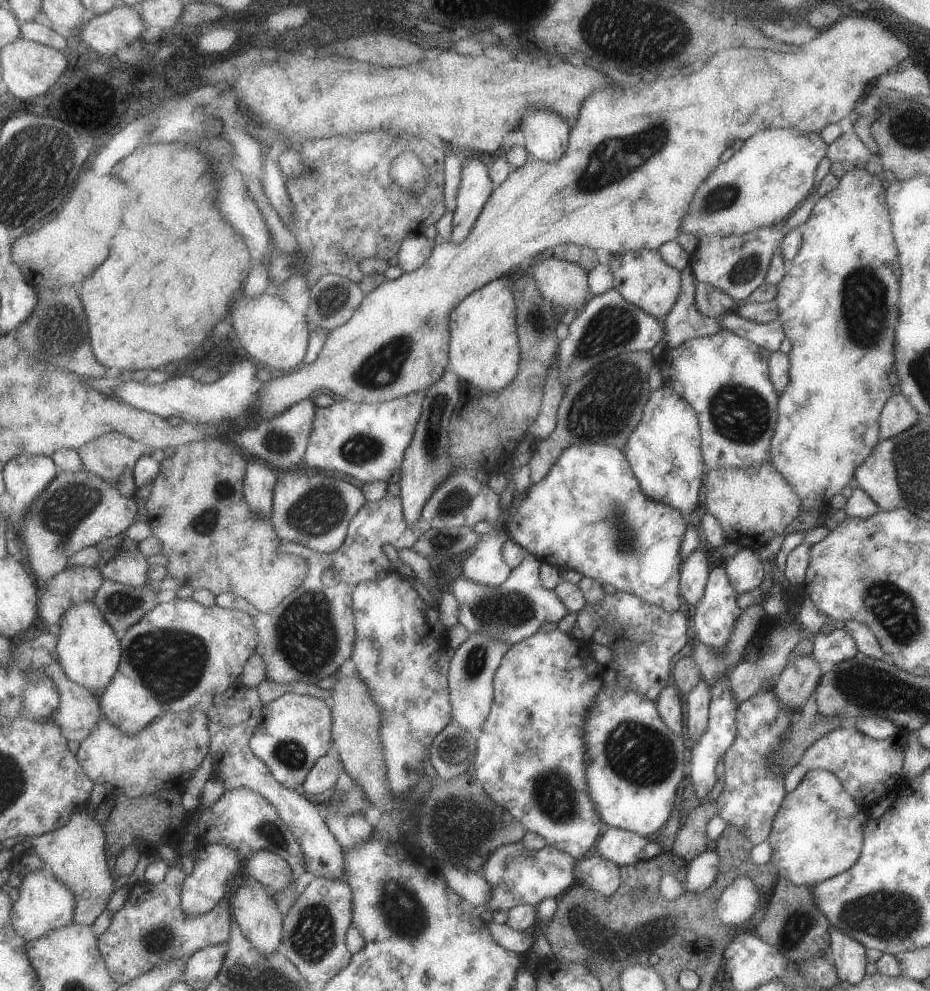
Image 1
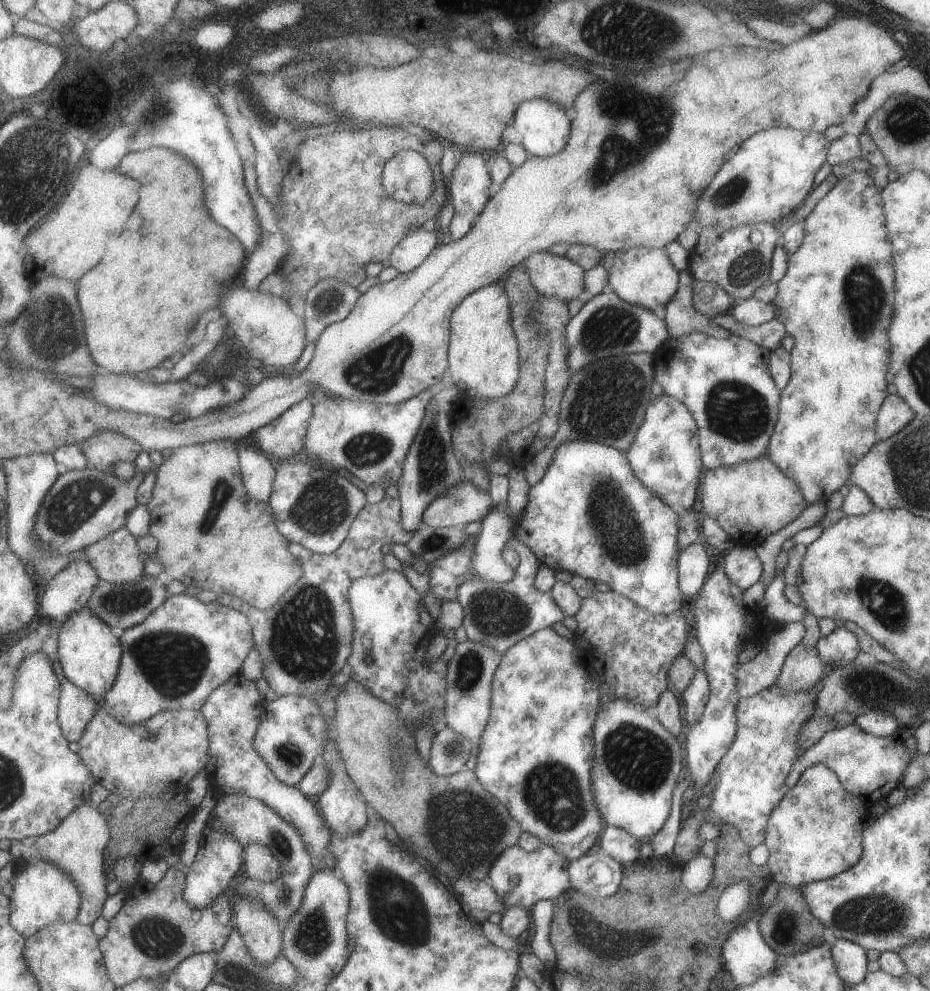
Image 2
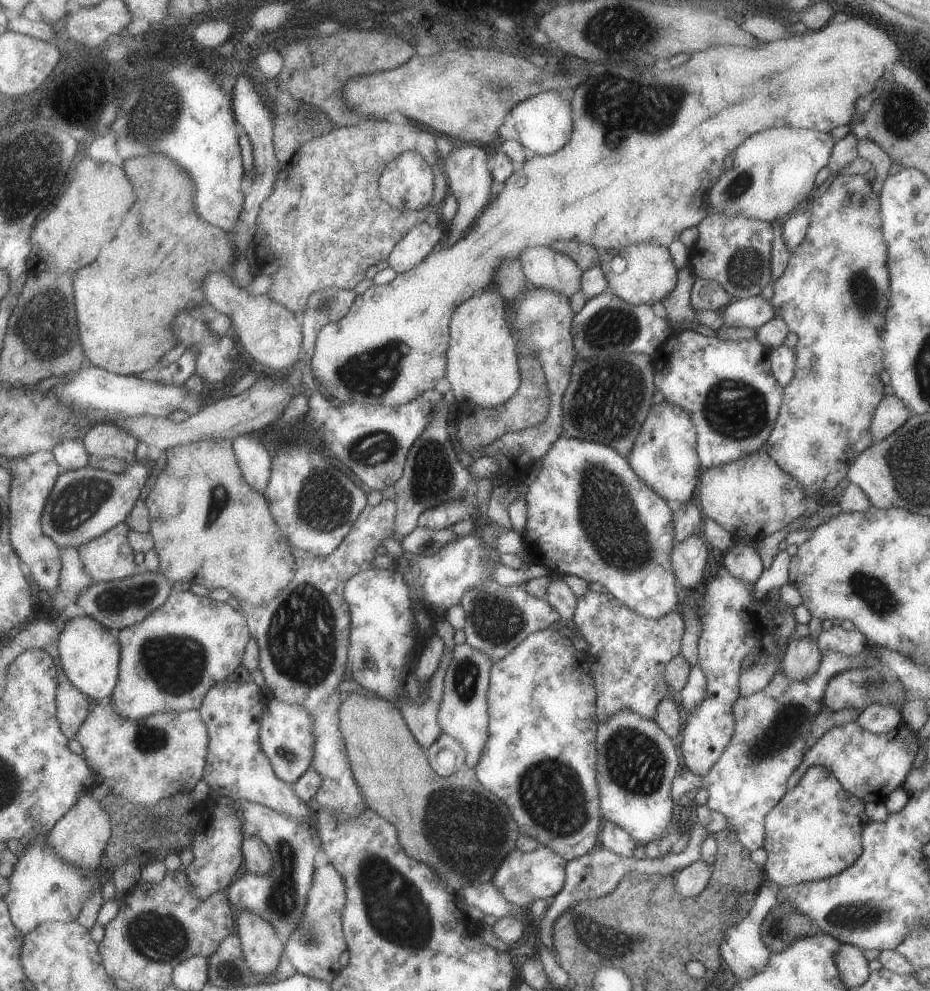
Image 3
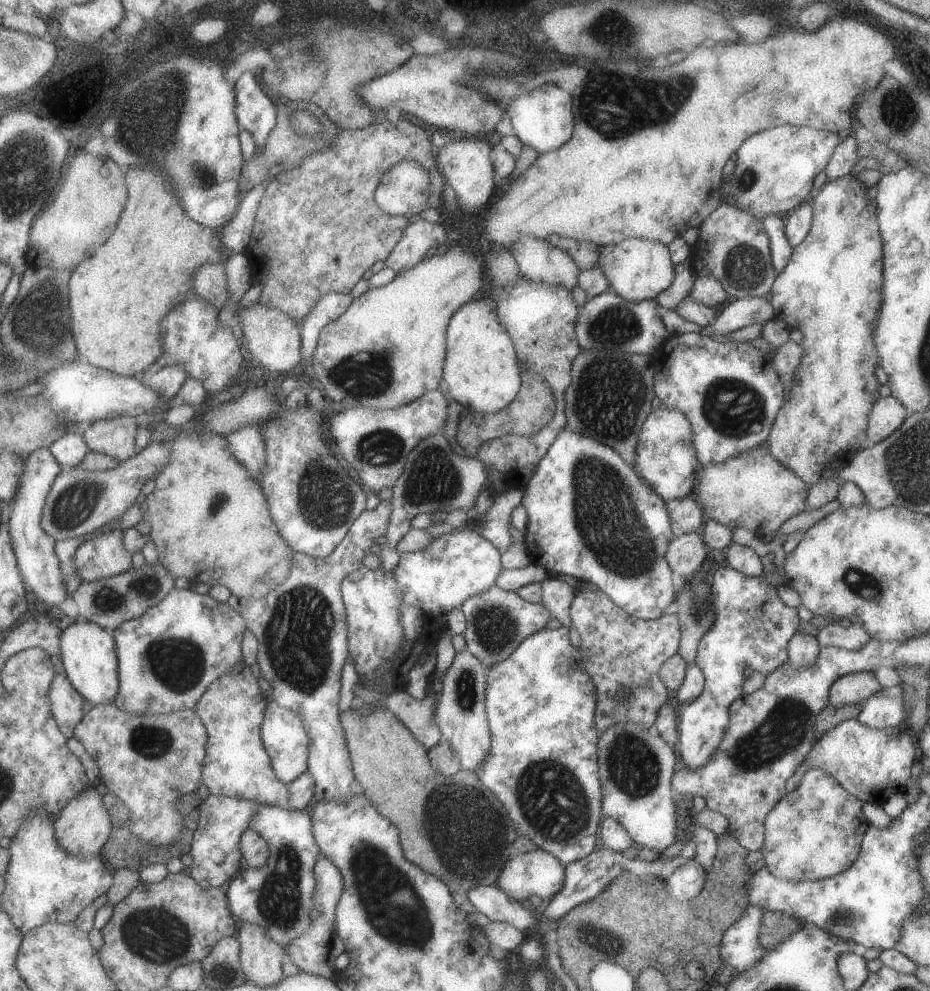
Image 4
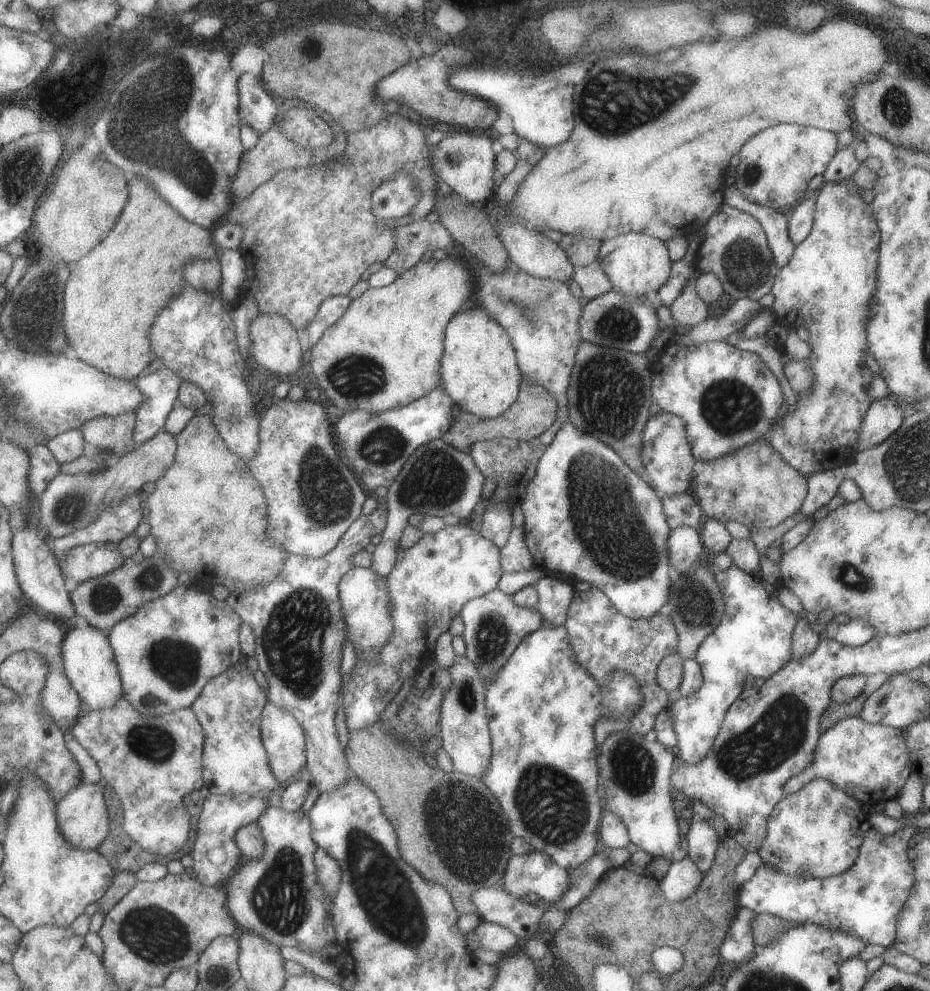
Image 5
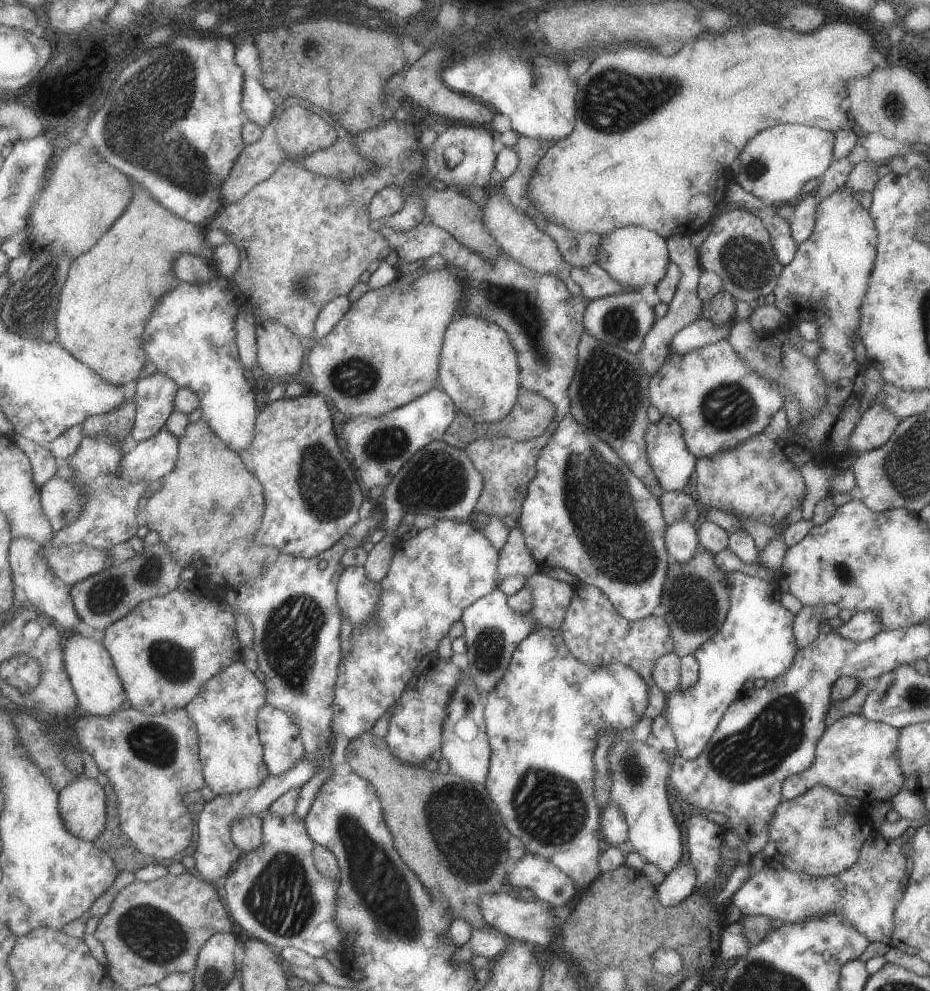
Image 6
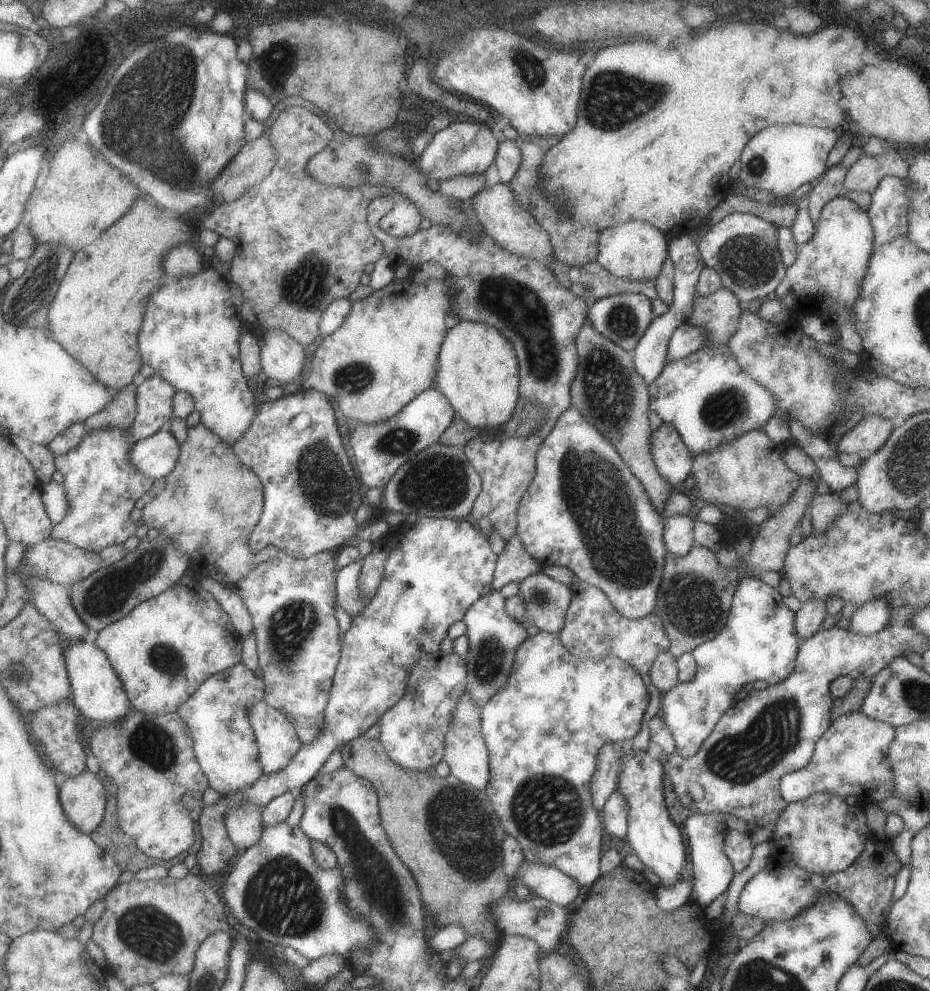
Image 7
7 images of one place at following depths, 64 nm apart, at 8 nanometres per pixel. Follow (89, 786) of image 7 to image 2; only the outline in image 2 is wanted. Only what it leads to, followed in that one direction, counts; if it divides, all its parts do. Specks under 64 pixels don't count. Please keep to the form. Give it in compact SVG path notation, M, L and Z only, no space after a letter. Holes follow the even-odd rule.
M87 800L67 820L63 820L63 824L55 832L47 836L27 838L23 842L11 842L11 854L19 862L29 862L41 856L45 860L53 860L57 866L63 868L63 872L69 872L79 882L79 890L83 890L83 908L79 912L79 924L83 926L93 926L95 920L103 916L105 904L111 898L107 892L107 884L111 880L107 880L105 872L105 852L109 850L113 830L107 816L99 812L99 808L91 808L89 804L91 802Z

